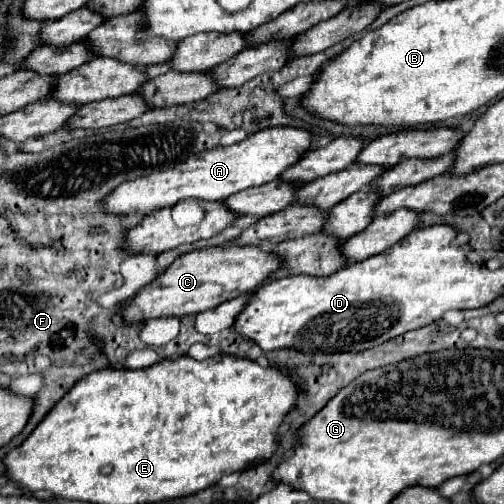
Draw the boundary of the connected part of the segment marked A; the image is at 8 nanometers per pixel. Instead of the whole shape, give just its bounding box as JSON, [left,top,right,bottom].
[101,126,311,216]

